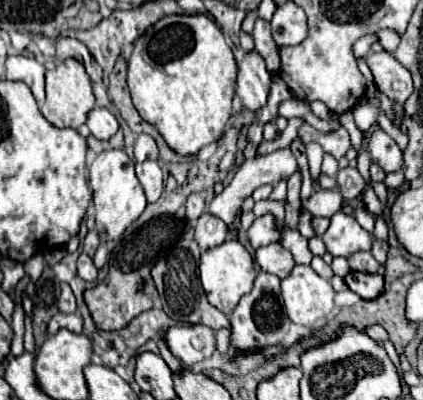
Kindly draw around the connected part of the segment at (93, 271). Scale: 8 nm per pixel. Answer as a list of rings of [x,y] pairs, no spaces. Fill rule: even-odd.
[[[81,253],[79,259],[77,259],[77,275],[85,281],[95,281],[97,279],[97,267],[93,265],[93,261],[87,253]]]

